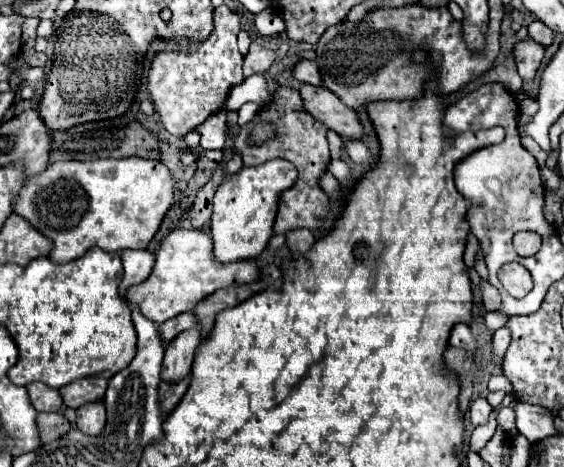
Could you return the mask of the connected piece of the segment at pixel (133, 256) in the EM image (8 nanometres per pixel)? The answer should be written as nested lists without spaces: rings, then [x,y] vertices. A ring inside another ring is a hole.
[[[123,250],[121,259],[124,271],[119,294],[125,296],[127,286],[137,285],[149,277],[155,264],[155,256],[147,250]]]

